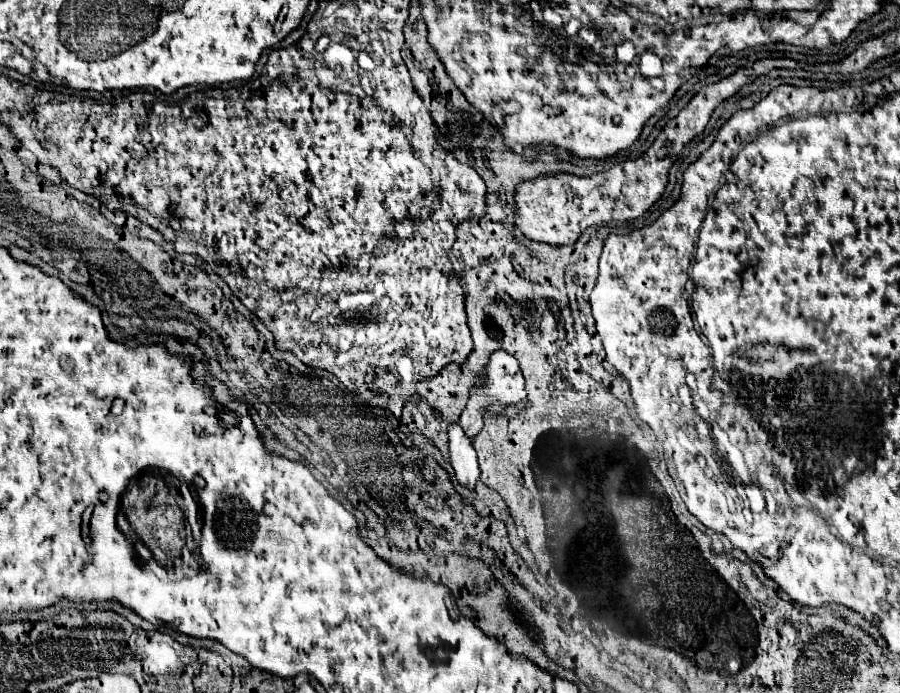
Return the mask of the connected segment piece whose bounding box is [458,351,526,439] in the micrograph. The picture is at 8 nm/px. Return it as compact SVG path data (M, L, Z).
M496 351L496 353L492 353L490 363L488 363L488 367L486 367L486 385L484 385L482 389L472 389L472 397L470 397L466 409L462 411L462 415L460 415L460 419L458 419L458 425L464 429L466 437L472 439L474 435L478 435L478 433L482 431L482 425L484 425L484 421L482 421L482 411L484 411L490 403L500 401L500 403L504 403L504 405L510 405L510 403L520 403L520 401L524 401L524 399L526 399L524 377L522 377L522 373L520 373L518 361L516 361L512 355L508 355L506 351Z

